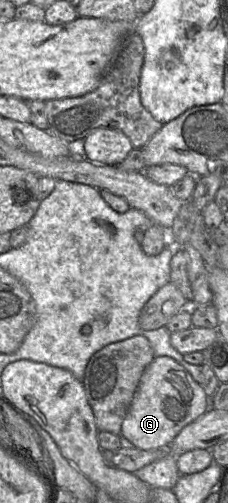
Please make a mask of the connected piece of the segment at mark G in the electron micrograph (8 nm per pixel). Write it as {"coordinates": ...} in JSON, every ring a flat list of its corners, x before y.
{"coordinates":[[158,356,144,370,137,390,122,423,121,436,128,439,135,448,155,450,168,448,177,434,188,424,202,416,210,408,210,397,203,387,176,360,169,356]]}

